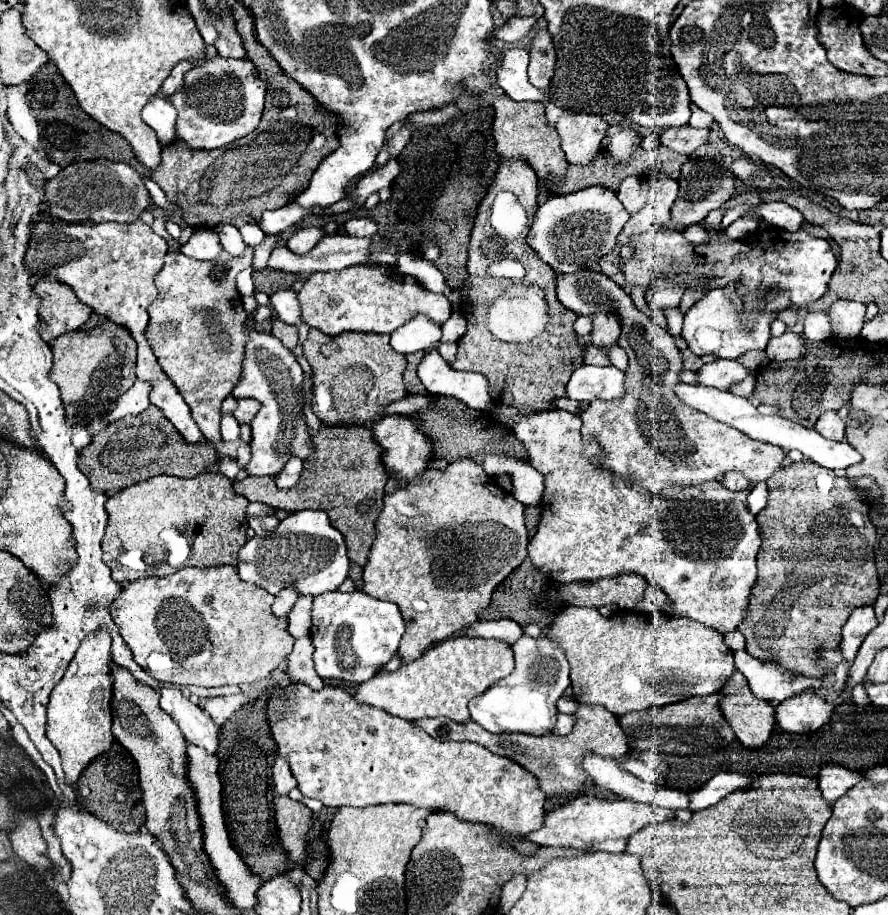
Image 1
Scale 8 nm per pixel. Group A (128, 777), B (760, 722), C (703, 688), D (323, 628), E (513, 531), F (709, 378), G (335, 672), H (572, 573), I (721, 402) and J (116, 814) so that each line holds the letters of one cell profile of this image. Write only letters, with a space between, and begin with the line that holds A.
A J
B
C
D G
E
F
H
I

